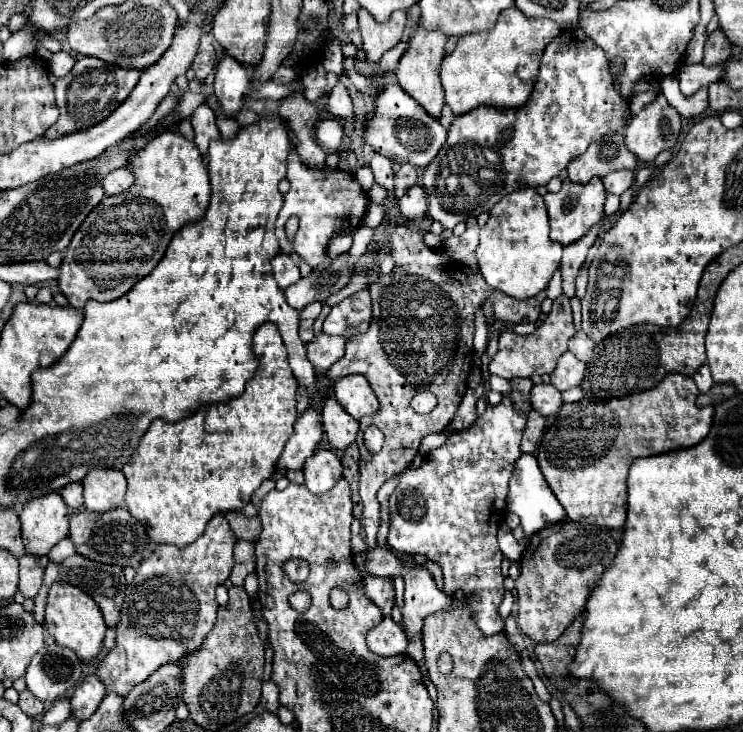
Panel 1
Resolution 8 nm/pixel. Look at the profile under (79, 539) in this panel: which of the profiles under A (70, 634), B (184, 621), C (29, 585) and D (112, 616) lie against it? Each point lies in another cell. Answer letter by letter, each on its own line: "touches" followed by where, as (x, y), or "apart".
A: apart
B: touches (142, 560)
C: apart
D: touches (98, 562)

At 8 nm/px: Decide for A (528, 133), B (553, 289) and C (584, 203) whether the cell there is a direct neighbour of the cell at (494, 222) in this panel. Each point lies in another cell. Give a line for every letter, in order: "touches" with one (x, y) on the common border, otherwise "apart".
A: touches (509, 193)
B: touches (551, 278)
C: touches (548, 224)

